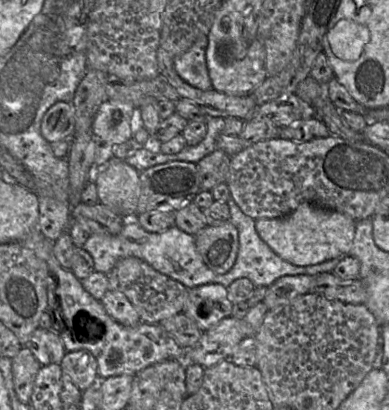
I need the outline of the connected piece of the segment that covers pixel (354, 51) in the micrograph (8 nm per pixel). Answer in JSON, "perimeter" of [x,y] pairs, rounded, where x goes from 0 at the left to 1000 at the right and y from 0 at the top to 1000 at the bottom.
{"perimeter":[[[877,46],[841,76],[838,93],[869,141],[913,151],[936,129],[949,95],[949,71],[905,46]]]}

